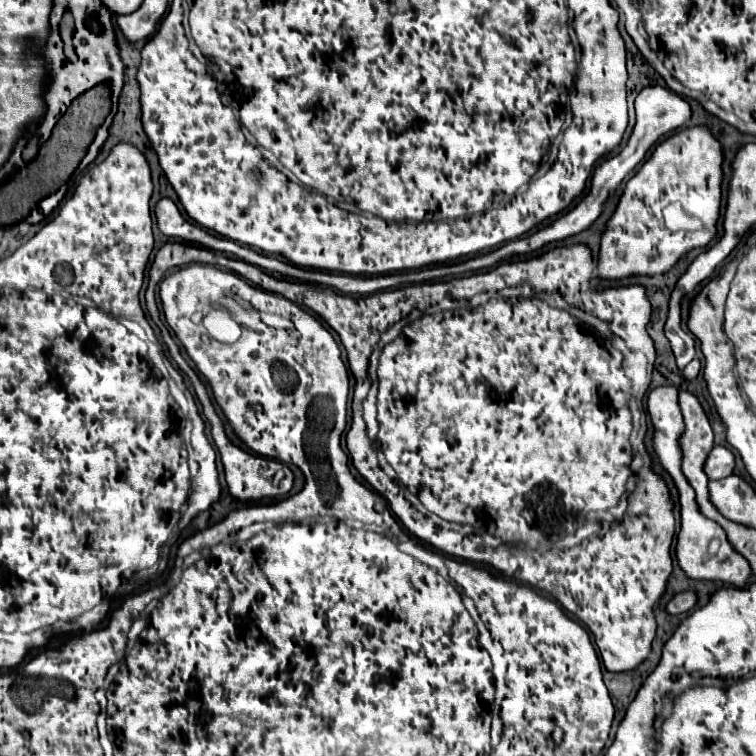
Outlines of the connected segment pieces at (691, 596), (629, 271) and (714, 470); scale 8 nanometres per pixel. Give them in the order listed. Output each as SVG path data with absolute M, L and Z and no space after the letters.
M682 591L682 593L674 595L674 599L666 605L666 611L672 613L672 615L686 613L686 611L690 611L696 603L698 603L698 595L696 595L696 591Z
M694 125L676 131L662 141L640 171L626 183L620 203L608 221L606 233L600 241L600 257L596 263L596 275L602 279L622 279L630 275L658 275L670 271L682 255L692 249L706 247L718 233L716 225L722 209L722 171L724 147L714 137L708 125Z
M716 445L712 449L712 453L708 455L704 471L714 481L714 479L724 479L724 477L732 475L734 473L734 465L736 465L734 453L728 447L724 447L724 445Z

